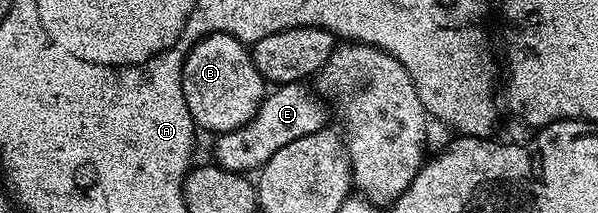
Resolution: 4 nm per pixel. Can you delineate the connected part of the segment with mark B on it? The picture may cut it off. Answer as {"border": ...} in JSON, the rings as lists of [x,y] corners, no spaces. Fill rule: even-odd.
{"border":[[[211,33],[186,54],[181,87],[196,126],[218,135],[248,125],[265,96],[265,82],[253,63],[250,48],[233,35]]]}

